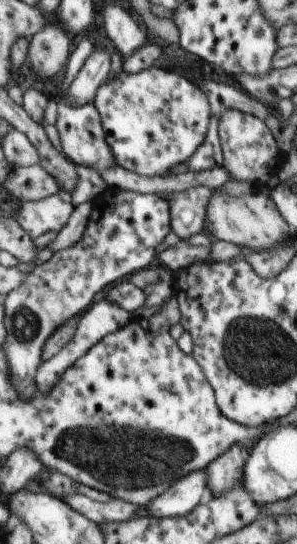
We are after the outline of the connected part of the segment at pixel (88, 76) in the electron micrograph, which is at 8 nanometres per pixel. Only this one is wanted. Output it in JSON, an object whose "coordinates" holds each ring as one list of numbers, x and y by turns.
{"coordinates":[[93,51,64,98,68,106,78,108,93,104,99,86,108,78,110,56,103,51]]}

